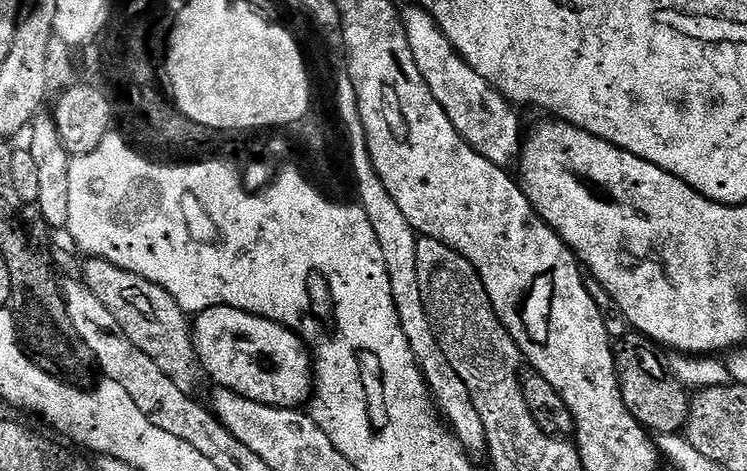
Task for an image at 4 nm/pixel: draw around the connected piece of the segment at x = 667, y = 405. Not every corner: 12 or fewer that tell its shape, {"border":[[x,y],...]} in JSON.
{"border":[[630,334],[615,354],[622,398],[652,434],[688,427],[690,392],[669,353]]}

